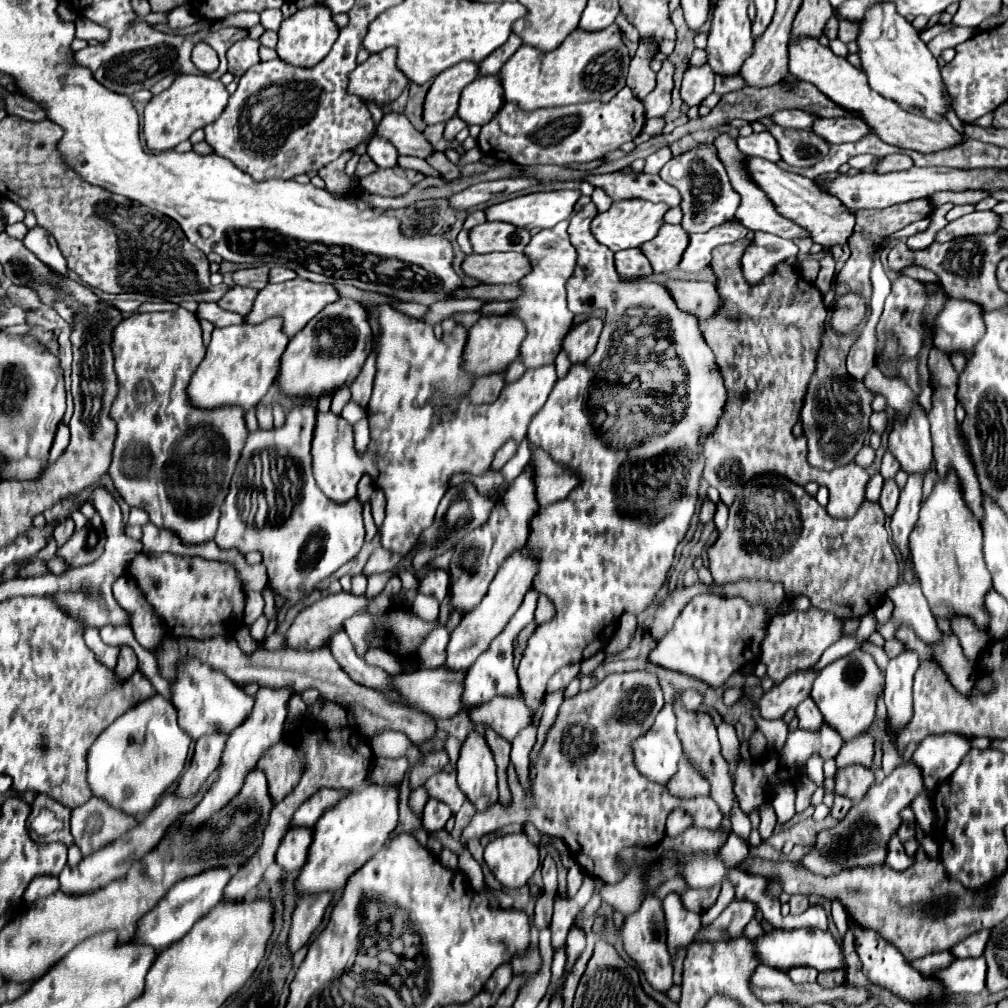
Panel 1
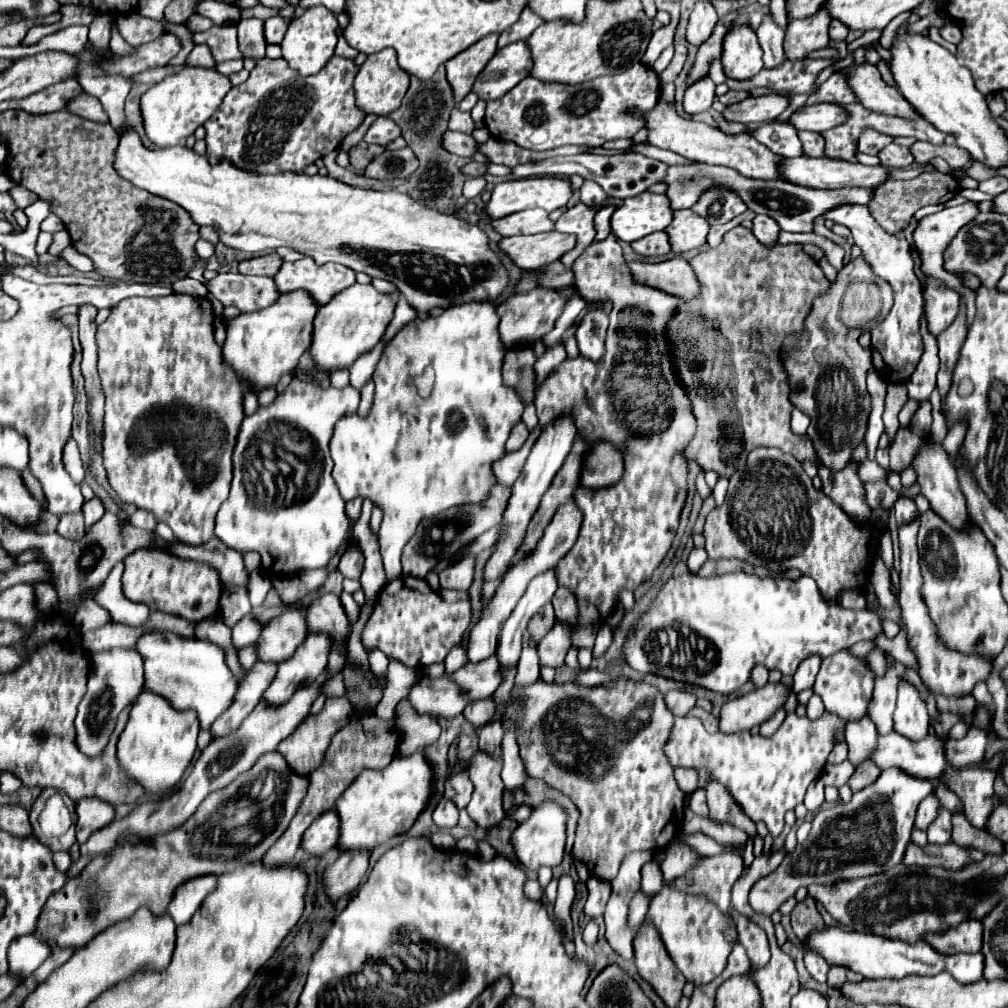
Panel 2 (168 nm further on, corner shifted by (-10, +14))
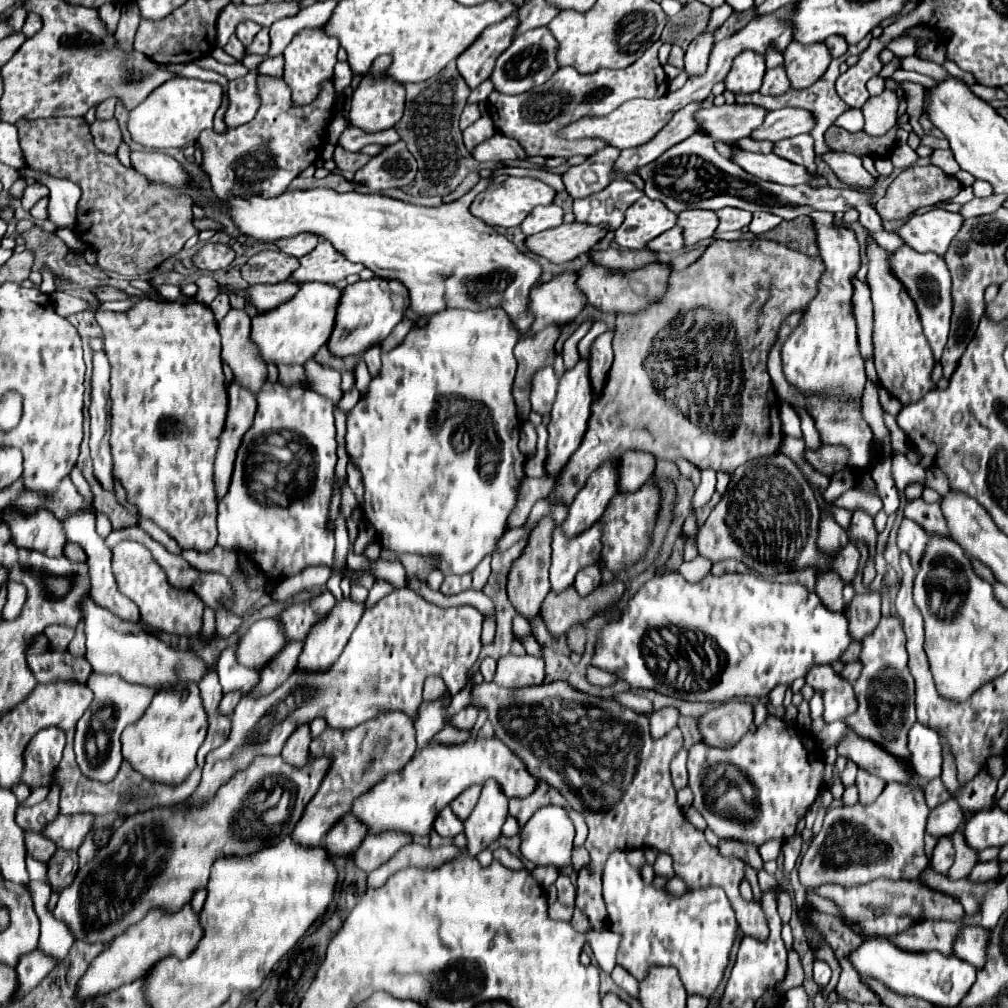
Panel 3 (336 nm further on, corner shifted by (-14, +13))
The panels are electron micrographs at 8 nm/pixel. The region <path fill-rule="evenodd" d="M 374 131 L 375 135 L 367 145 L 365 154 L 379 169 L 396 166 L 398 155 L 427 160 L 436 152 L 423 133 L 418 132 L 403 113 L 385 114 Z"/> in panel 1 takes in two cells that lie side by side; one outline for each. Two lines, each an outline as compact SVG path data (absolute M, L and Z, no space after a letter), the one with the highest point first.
M403 113L385 114L374 131L375 136L381 136L392 142L399 155L427 160L436 152L423 133L418 132Z
M373 136L367 145L365 154L371 158L379 169L390 168L397 165L398 152L392 142L381 136Z

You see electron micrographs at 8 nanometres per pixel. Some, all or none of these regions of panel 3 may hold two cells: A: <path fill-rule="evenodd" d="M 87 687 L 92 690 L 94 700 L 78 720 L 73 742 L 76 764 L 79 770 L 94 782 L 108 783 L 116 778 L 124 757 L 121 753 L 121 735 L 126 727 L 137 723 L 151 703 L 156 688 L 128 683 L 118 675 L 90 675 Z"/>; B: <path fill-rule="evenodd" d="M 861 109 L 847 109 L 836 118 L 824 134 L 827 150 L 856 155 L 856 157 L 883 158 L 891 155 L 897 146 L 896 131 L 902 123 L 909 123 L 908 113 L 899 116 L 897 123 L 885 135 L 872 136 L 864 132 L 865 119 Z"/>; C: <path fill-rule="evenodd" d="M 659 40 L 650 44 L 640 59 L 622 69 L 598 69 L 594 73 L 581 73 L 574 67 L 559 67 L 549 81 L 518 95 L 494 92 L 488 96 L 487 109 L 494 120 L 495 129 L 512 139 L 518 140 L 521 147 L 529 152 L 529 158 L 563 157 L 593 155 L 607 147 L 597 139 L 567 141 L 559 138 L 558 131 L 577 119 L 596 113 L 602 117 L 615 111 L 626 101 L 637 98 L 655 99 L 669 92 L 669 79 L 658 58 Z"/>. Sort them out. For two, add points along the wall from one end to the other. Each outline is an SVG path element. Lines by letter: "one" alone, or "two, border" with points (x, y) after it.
A: one
B: two, border (833, 125), (835, 124), (851, 132), (862, 130)
C: one

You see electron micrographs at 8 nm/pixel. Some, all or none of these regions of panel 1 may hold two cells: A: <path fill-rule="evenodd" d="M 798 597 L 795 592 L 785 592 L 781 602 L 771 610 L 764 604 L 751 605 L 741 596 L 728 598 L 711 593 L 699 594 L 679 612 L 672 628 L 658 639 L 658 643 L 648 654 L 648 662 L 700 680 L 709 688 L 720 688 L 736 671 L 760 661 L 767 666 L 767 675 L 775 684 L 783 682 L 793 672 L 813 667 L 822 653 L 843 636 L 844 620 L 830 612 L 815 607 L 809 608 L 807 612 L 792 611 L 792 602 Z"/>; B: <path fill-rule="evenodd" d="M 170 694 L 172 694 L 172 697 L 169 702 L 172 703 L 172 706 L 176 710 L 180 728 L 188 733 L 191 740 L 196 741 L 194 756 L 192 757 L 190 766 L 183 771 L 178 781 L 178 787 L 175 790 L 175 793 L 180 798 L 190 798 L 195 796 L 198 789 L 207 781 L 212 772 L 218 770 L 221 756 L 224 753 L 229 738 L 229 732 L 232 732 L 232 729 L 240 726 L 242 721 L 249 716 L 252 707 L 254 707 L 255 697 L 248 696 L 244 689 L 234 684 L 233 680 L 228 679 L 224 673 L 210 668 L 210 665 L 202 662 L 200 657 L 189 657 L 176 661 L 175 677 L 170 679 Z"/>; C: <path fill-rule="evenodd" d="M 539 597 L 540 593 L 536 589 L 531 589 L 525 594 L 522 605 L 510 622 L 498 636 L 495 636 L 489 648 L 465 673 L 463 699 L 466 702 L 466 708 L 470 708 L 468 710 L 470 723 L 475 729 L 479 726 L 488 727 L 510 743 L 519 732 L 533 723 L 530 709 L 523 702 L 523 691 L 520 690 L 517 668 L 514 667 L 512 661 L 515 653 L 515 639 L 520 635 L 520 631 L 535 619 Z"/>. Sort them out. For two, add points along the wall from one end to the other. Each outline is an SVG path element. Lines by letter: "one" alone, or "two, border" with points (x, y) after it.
A: two, border (791, 611), (783, 615), (776, 615), (770, 621), (766, 635), (759, 647), (760, 660)
B: two, border (228, 733), (212, 732), (202, 735), (196, 741)
C: two, border (522, 699), (495, 695), (486, 702), (479, 703), (470, 708)

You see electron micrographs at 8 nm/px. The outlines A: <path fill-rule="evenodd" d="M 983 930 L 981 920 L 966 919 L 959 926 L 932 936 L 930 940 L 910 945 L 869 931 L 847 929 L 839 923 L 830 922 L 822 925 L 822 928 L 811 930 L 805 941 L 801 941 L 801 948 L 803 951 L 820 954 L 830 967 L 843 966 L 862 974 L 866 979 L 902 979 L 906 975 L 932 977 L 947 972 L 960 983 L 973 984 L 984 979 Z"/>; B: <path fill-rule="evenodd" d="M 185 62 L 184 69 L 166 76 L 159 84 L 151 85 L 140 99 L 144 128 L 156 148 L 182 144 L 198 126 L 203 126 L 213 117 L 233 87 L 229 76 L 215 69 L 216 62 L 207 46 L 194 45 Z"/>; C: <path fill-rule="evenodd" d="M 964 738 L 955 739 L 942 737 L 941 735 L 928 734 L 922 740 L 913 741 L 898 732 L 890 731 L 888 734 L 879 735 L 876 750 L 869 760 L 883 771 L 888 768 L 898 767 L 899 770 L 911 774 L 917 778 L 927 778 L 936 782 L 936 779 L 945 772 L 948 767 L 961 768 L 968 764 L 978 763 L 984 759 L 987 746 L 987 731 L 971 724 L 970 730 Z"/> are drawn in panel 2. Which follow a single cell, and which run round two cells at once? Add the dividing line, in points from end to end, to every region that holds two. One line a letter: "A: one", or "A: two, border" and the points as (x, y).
A: two, border (929, 940), (928, 942), (933, 947), (944, 953), (981, 951)
B: two, border (186, 66), (200, 66), (214, 68)
C: two, border (947, 738), (944, 741), (945, 755), (951, 766)

